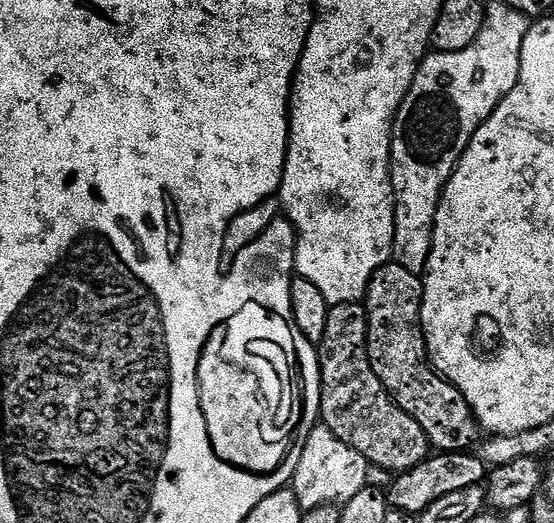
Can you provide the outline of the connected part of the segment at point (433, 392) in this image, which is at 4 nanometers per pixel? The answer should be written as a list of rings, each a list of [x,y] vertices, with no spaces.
[[[394,261],[381,266],[372,275],[363,299],[363,308],[367,312],[367,354],[396,405],[421,425],[428,444],[436,452],[471,451],[480,438],[481,428],[462,393],[431,366],[419,322],[422,302],[420,276]]]

